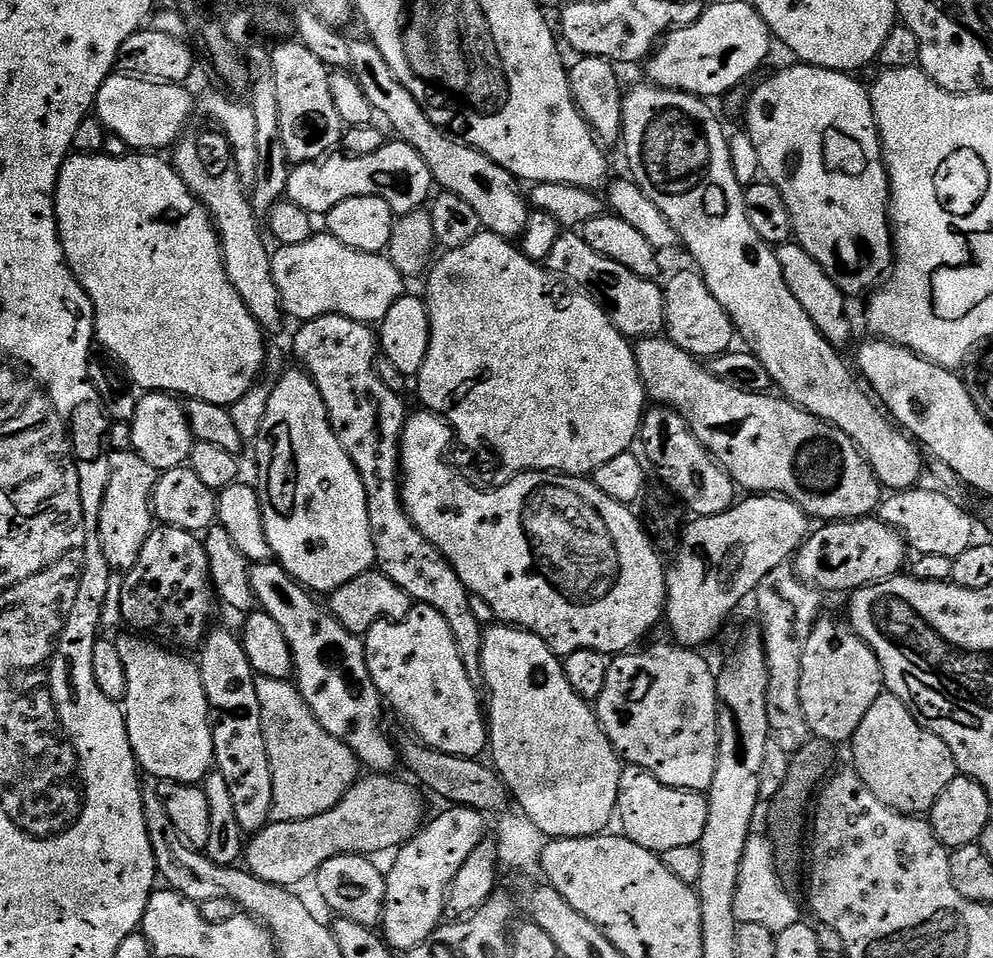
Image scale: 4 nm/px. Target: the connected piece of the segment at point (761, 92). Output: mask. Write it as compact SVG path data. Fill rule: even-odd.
M793 63L793 68L784 68L781 72L773 74L769 80L764 80L752 92L748 100L748 109L744 112L743 127L748 133L750 142L754 142L754 150L758 150L758 162L761 173L766 177L767 183L775 186L786 198L786 206L790 210L792 231L795 243L800 244L822 270L826 270L828 277L840 287L845 297L863 297L871 293L885 279L886 273L894 263L894 245L892 243L892 222L890 209L892 206L892 191L888 188L888 167L884 164L884 147L880 145L880 135L876 129L876 119L872 109L872 97L867 87L856 81L855 75L847 72L835 72L825 68L811 68L809 64Z

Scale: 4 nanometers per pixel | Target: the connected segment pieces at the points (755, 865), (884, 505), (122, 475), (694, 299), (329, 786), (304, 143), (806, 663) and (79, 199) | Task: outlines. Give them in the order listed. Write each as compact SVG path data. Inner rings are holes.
M753 832L748 836L743 851L742 867L739 870L738 888L735 891L734 914L737 923L766 926L772 933L786 930L801 921L796 898L781 885L776 870L773 843L767 833Z
M913 486L885 495L880 501L879 519L887 522L895 532L899 532L913 553L921 556L939 554L941 558L955 561L974 542L973 513L967 512L958 501L951 500L944 492L920 487Z
M109 451L107 458L108 481L100 507L100 541L108 565L113 570L127 570L138 562L138 554L142 554L142 546L146 546L146 538L154 527L152 495L158 473L146 458L134 451Z
M699 271L676 272L669 278L664 290L664 326L667 339L697 358L720 356L733 347L734 329L732 320L722 310L722 302L710 294Z
M257 679L258 706L274 782L272 820L305 820L326 814L356 783L362 772L360 759L334 738L304 705L300 689L291 679Z
M298 42L277 44L280 45L276 49L274 47L271 49L270 63L274 90L278 98L278 122L282 126L282 146L286 146L286 154L293 165L320 160L323 156L329 155L341 143L346 127L338 118L334 98L330 98L330 70L325 64L318 62L318 57L310 54L310 50L306 50L306 46L302 46Z
M817 620L802 650L801 708L805 714L807 731L817 740L829 740L837 746L847 745L862 726L862 718L874 706L879 696L885 695L882 666L870 646L853 630L851 624L840 620Z
M105 154L85 156L69 155L56 183L56 225L60 231L60 241L64 251L64 261L69 270L82 285L85 294L96 311L96 340L99 347L110 350L124 363L124 369L137 389L149 392L167 392L188 400L214 402L214 406L231 409L251 388L257 387L260 371L266 368L266 333L246 310L238 290L230 282L224 269L224 255L220 249L220 236L212 217L205 210L200 199L186 186L186 182L177 174L175 167L167 159L159 160L156 154L129 154L112 157Z

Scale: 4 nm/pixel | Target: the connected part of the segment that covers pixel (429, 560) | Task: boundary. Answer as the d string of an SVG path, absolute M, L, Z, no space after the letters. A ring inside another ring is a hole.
M326 314L313 320L305 320L296 332L296 356L300 359L299 367L308 373L314 384L318 386L318 394L322 394L322 402L326 402L326 410L330 418L330 426L342 442L342 450L350 454L350 462L358 470L362 478L362 486L366 486L366 506L370 514L370 534L374 538L375 567L394 586L402 586L417 604L434 606L442 618L450 625L450 634L454 634L454 642L458 642L458 655L462 657L462 666L466 666L466 674L470 674L470 682L477 686L484 683L482 670L482 646L484 645L485 625L474 618L474 610L470 610L472 593L458 578L454 566L436 547L429 542L414 526L414 522L406 514L404 499L400 496L402 473L400 471L400 439L404 433L406 411L401 393L392 392L378 378L376 362L378 359L378 336L369 325L354 318L346 318L342 314Z

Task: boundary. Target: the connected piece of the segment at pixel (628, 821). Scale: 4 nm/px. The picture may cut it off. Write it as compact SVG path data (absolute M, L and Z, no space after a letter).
M625 767L620 773L618 782L618 802L616 803L618 824L622 827L623 835L630 842L638 842L646 850L663 854L666 850L674 850L678 846L697 846L702 838L702 830L706 830L706 818L708 817L708 798L703 792L688 792L684 788L671 788L658 778L654 778L646 770Z

